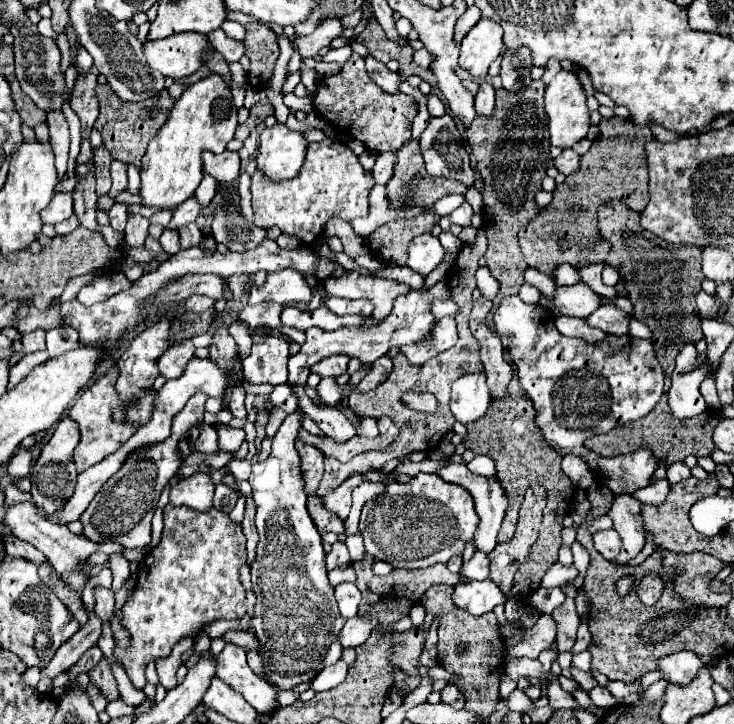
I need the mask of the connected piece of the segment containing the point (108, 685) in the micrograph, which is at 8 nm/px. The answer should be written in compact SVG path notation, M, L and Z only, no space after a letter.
M100 660L100 662L96 664L96 668L94 668L88 676L90 676L90 682L100 688L100 692L104 694L104 698L106 698L108 702L120 698L118 688L116 688L116 680L114 680L112 670L110 670L110 664L108 664L106 660Z

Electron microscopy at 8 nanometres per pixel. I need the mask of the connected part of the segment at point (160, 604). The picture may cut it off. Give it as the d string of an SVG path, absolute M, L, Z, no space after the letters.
M168 504L164 508L164 532L156 548L152 548L138 564L136 588L128 602L122 606L124 626L130 630L132 648L116 648L116 658L124 664L132 684L144 688L144 668L148 662L168 656L176 642L182 638L194 638L216 620L240 620L246 614L246 590L240 582L240 568L246 564L246 536L242 524L230 520L230 516L218 508L208 512L196 512L192 508L176 508Z

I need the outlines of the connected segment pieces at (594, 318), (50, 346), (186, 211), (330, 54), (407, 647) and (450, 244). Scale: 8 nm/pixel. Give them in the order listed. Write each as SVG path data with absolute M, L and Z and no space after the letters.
M600 306L588 318L584 318L588 326L600 328L612 334L628 334L628 314L616 306Z
M54 328L46 332L46 350L50 358L62 356L78 348L78 332L74 328Z
M192 196L192 198L188 198L184 204L180 204L180 208L176 208L174 218L172 218L172 222L168 224L168 228L176 230L176 228L180 228L180 226L184 226L184 224L190 224L190 222L194 222L194 220L198 218L200 212L202 212L202 204L196 200L196 196Z
M348 44L338 48L338 50L328 50L322 56L324 62L340 62L340 64L346 64L350 58L352 58L352 46L348 46Z
M414 628L410 632L394 636L394 656L392 656L392 662L398 668L402 668L404 672L410 674L410 680L406 680L410 690L414 690L420 684L418 658L422 654L422 648L424 648L422 628Z
M450 231L442 232L438 236L438 238L439 238L443 248L445 249L445 251L458 253L463 246L460 239L457 236L453 235Z

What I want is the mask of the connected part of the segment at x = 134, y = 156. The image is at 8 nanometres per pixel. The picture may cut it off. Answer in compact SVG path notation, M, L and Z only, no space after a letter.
M96 84L94 92L96 92L98 104L100 104L100 114L98 114L98 120L94 126L102 132L104 146L108 148L108 152L112 154L114 160L120 160L124 164L132 162L132 164L140 166L140 156L144 156L148 142L166 124L168 114L172 112L176 100L168 94L168 90L162 90L160 94L150 96L140 102L126 102L126 100L120 100L120 96L116 96L116 92L112 92L110 84Z

